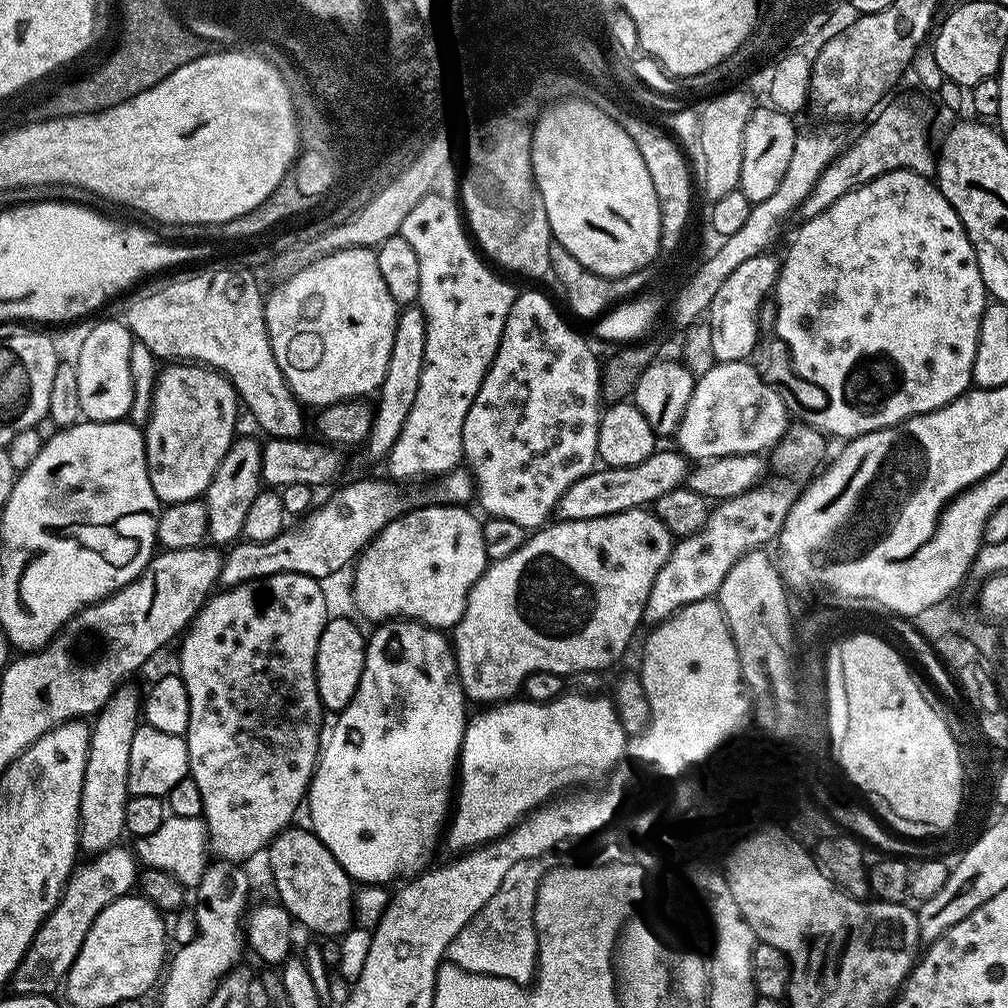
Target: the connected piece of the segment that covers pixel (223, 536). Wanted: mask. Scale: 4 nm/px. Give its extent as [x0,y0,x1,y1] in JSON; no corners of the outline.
[203,440,262,546]

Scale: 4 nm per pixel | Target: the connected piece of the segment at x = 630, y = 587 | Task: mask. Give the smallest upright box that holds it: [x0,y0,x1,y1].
[450,508,674,706]

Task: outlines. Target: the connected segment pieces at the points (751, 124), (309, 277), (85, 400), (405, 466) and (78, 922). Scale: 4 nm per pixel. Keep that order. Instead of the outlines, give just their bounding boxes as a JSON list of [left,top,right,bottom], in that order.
[[738,106,798,205],[264,247,398,410],[74,320,134,422],[386,190,518,482],[10,846,138,996]]

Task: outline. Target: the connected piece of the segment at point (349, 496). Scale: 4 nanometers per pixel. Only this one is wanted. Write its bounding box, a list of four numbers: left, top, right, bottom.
[219,479,414,588]

